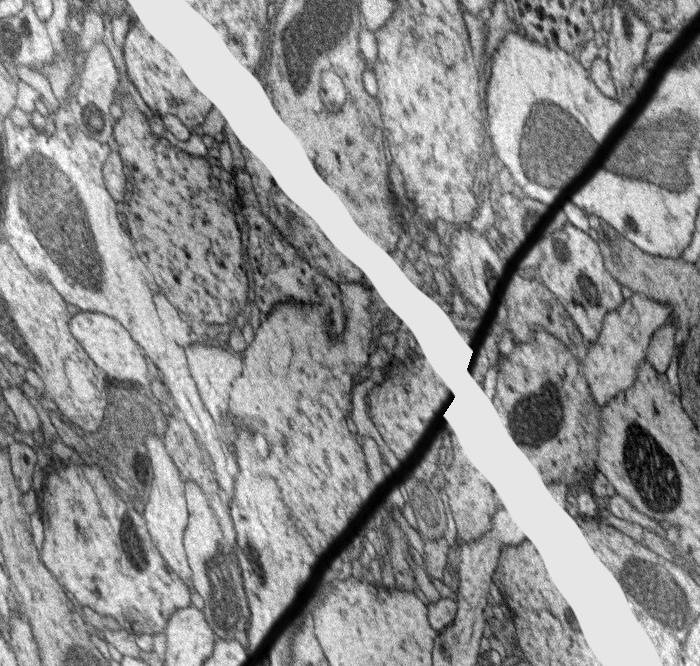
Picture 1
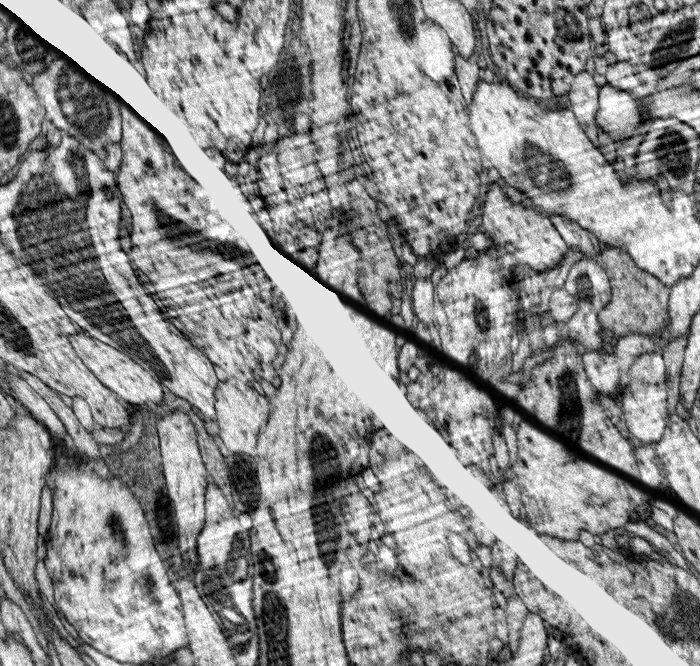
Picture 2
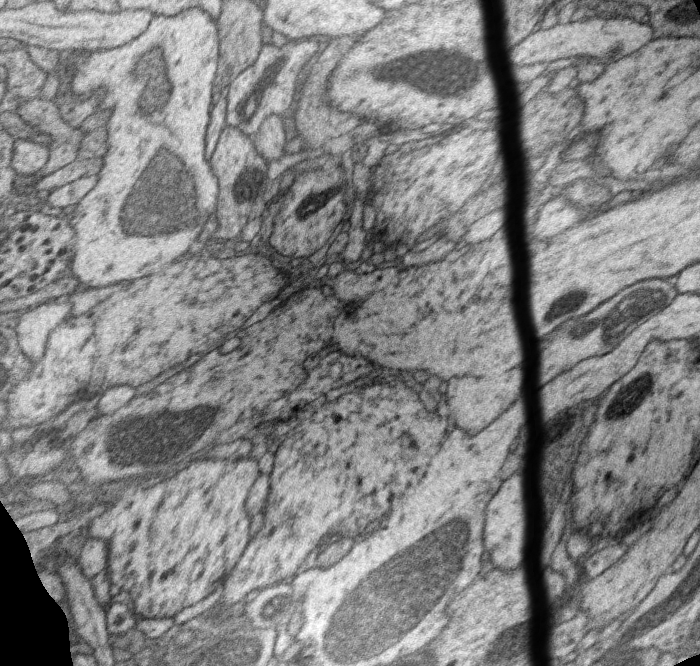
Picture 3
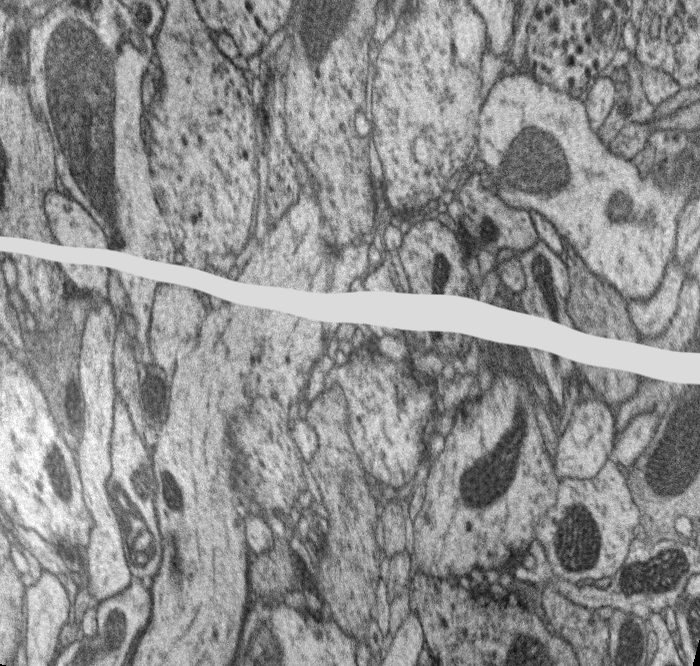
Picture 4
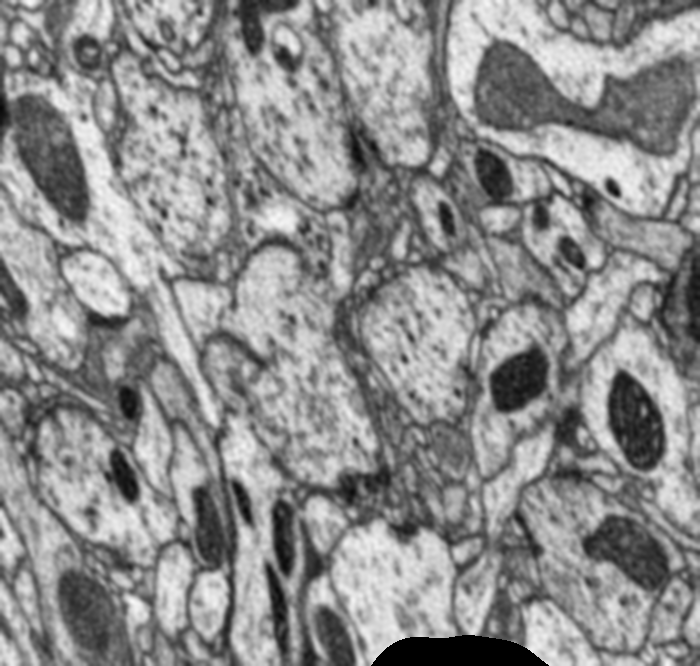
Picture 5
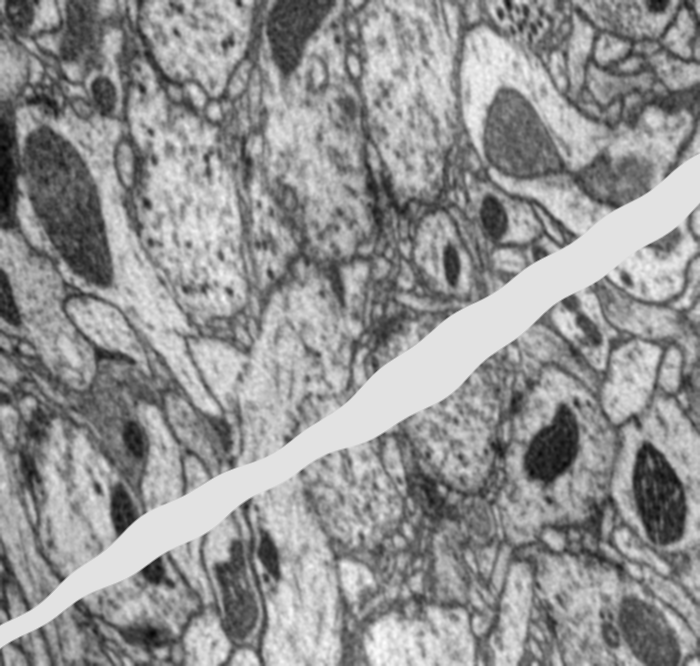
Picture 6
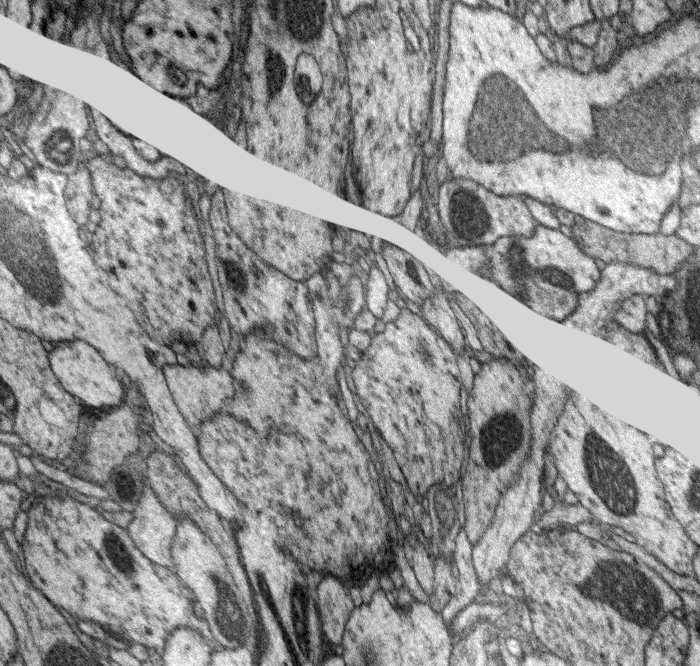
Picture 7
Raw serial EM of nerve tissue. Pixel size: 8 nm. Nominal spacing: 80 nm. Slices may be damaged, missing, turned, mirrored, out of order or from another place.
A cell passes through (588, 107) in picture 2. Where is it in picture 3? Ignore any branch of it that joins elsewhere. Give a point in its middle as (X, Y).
(68, 195)

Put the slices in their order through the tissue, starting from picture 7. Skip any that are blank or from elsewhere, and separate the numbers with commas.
7, 5, 1, 6, 3, 4, 2

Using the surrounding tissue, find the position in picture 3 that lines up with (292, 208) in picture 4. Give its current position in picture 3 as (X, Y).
(343, 349)

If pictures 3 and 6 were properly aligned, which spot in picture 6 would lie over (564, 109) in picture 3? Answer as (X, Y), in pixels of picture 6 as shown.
(455, 600)

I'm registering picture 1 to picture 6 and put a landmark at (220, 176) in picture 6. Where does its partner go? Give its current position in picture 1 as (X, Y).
(218, 200)

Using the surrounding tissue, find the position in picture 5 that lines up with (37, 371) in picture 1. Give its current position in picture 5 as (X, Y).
(25, 315)

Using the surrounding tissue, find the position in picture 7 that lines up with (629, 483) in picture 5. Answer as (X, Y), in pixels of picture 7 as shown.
(617, 531)

